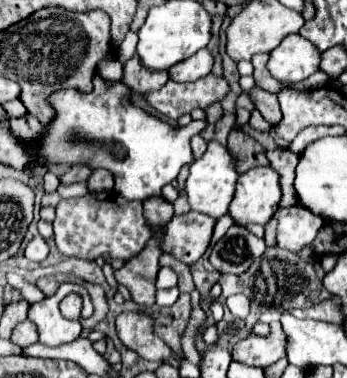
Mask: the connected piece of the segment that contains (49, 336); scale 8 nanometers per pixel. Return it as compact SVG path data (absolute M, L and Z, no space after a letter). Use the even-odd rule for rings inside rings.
M62 284L54 296L44 298L42 302L30 306L28 318L38 328L38 342L40 344L56 348L56 346L74 342L82 334L82 324L64 318L58 310L58 304L62 302L62 298L72 292L82 296L82 318L88 318L92 314L92 302L90 302L88 292L78 284Z

